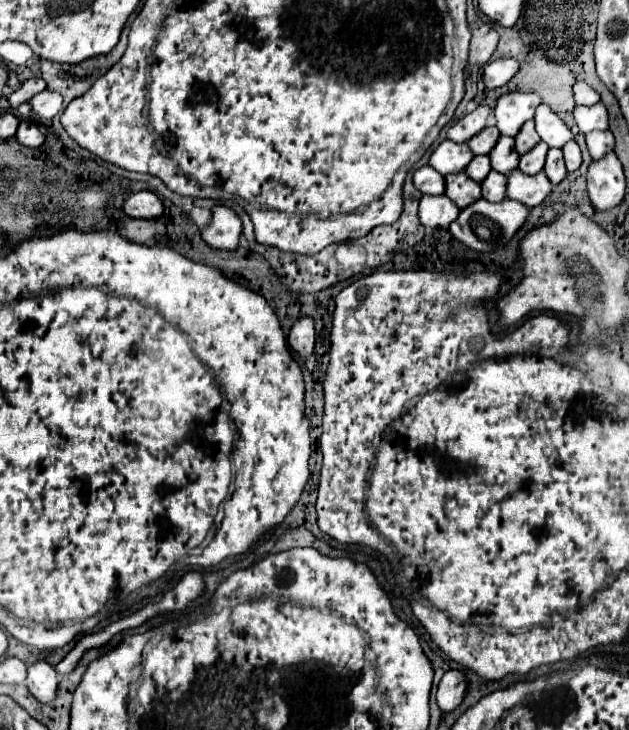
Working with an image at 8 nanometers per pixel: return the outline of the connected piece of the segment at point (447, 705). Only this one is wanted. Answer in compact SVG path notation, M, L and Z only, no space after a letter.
M458 669L446 671L440 685L438 685L438 691L436 691L438 707L442 711L454 711L462 703L466 691L468 691L466 675L462 671L458 671Z

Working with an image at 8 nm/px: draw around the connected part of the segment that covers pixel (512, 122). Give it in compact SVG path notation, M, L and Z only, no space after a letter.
M510 91L500 95L494 107L496 127L500 129L500 135L516 137L520 127L534 117L538 105L540 105L540 97L536 93Z

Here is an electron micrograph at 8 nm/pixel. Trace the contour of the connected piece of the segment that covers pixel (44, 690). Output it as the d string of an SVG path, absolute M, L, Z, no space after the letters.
M36 661L28 667L26 673L26 687L30 689L30 693L34 697L38 697L42 703L52 701L56 695L56 687L58 687L58 673L54 671L54 667L46 661Z

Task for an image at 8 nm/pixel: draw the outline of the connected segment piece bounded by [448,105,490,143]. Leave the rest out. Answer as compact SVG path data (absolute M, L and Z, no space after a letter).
M478 105L472 113L458 119L448 129L448 139L456 141L456 143L466 143L470 137L474 137L478 131L482 131L486 127L488 115L490 115L490 107L488 105Z

